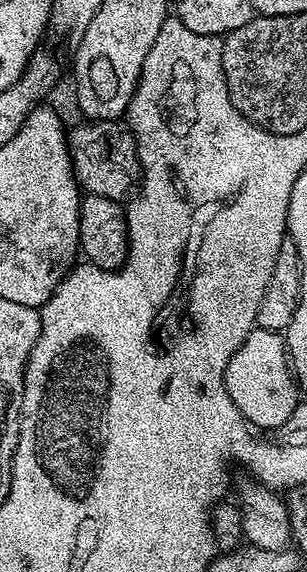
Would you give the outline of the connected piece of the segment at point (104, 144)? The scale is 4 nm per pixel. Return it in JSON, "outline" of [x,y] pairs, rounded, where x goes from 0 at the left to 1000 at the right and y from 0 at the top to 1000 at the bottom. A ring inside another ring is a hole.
{"outline":[[[352,212],[264,217],[277,219],[257,220],[241,233],[235,227],[218,240],[225,273],[238,276],[238,302],[251,308],[254,325],[277,337],[349,341],[349,348],[394,351],[417,346],[453,316],[446,241],[420,229],[368,233],[371,220]]]}

